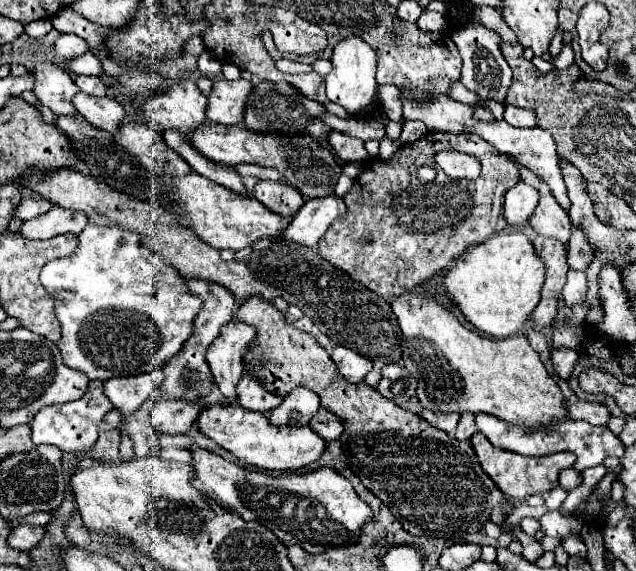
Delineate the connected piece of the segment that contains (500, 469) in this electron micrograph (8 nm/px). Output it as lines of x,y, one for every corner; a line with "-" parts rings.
475,433
471,437
471,445
473,451
483,467
483,471
487,471
487,475
493,479
493,483
501,489
503,495
507,495
509,499
527,499
531,495
545,495
551,489
555,489
557,483
557,475
561,469
573,467
575,463
575,455
573,453
553,453
553,455
545,455
545,457
525,457
513,451
503,451
493,447
485,435

